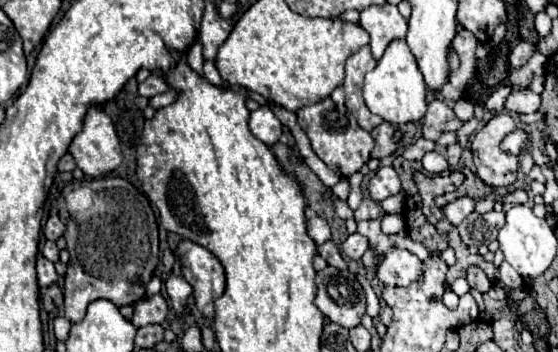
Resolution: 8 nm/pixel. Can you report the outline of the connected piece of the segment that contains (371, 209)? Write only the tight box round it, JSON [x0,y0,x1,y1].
[355,198,383,220]

